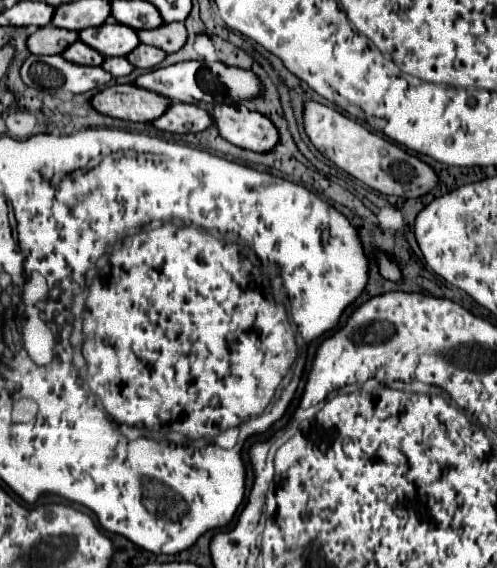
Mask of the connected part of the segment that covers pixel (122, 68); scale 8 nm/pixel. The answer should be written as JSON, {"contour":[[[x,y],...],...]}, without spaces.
{"contour":[[[110,57],[110,59],[104,59],[104,65],[102,65],[108,73],[112,73],[112,77],[124,77],[124,75],[130,75],[132,73],[132,65],[126,57]]]}

